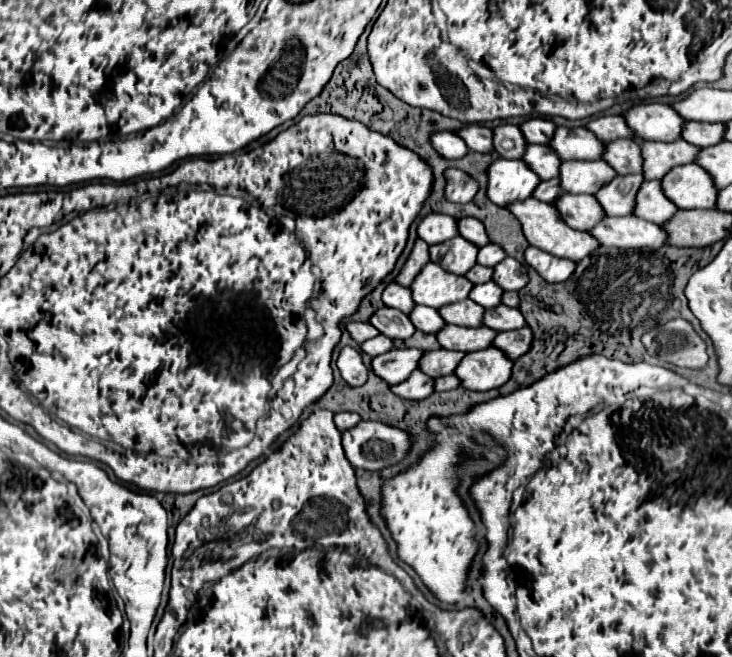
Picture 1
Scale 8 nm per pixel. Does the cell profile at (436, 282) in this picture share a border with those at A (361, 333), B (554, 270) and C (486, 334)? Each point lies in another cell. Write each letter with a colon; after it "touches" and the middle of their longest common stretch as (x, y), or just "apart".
A: apart
B: apart
C: apart

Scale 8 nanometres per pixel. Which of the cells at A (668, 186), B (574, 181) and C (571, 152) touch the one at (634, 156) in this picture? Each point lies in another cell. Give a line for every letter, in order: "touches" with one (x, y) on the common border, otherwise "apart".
A: apart
B: touches (609, 165)
C: touches (603, 151)

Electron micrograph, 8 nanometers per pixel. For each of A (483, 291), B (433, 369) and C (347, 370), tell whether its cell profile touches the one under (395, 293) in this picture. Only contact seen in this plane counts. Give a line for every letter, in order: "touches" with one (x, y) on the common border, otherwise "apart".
A: apart
B: apart
C: apart

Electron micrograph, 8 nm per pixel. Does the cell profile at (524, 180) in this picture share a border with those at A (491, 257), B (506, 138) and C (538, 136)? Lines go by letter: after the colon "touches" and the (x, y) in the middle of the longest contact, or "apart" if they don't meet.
A: apart
B: touches (508, 158)
C: apart

